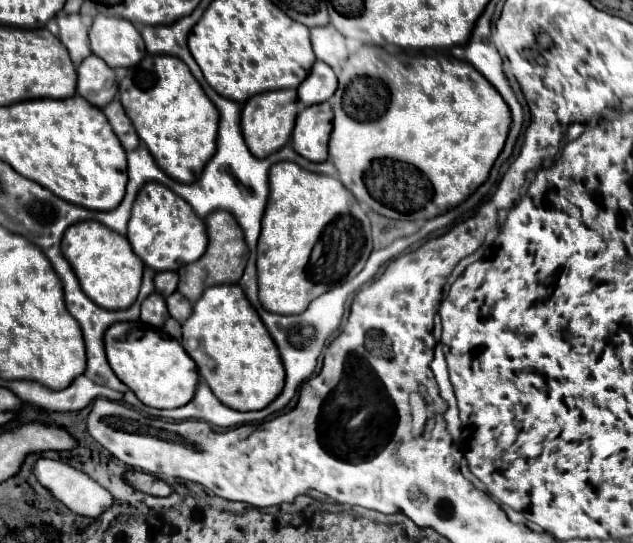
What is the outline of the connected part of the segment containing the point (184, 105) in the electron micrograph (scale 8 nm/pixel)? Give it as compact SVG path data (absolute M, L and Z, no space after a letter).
M146 55L118 85L120 101L160 169L180 183L194 183L216 151L218 109L206 97L182 59Z

